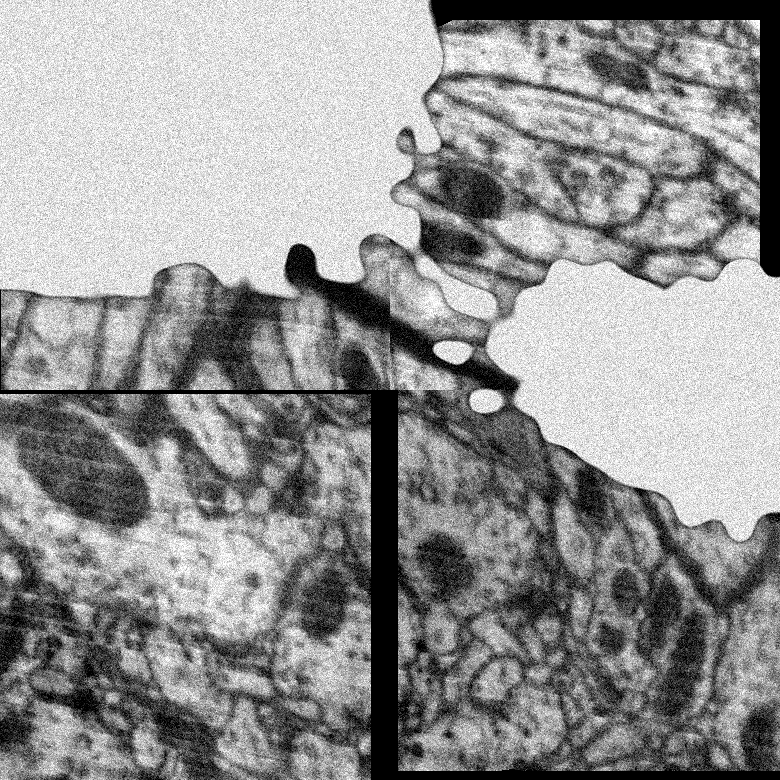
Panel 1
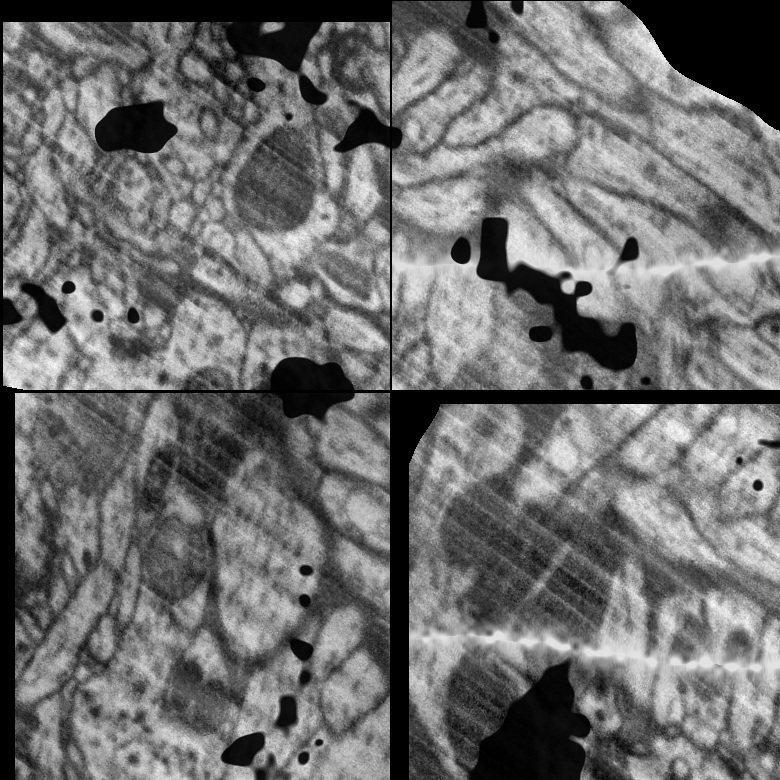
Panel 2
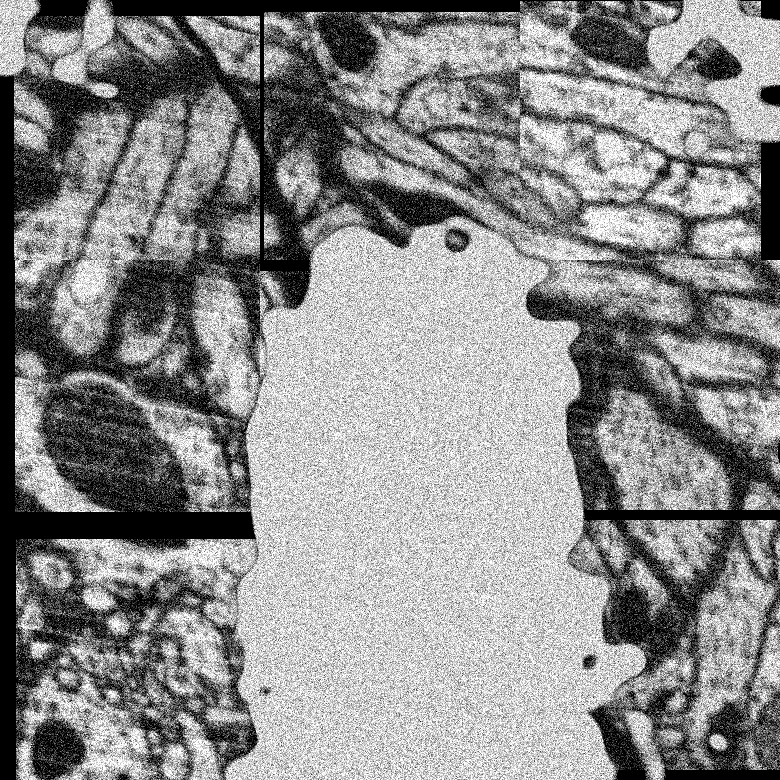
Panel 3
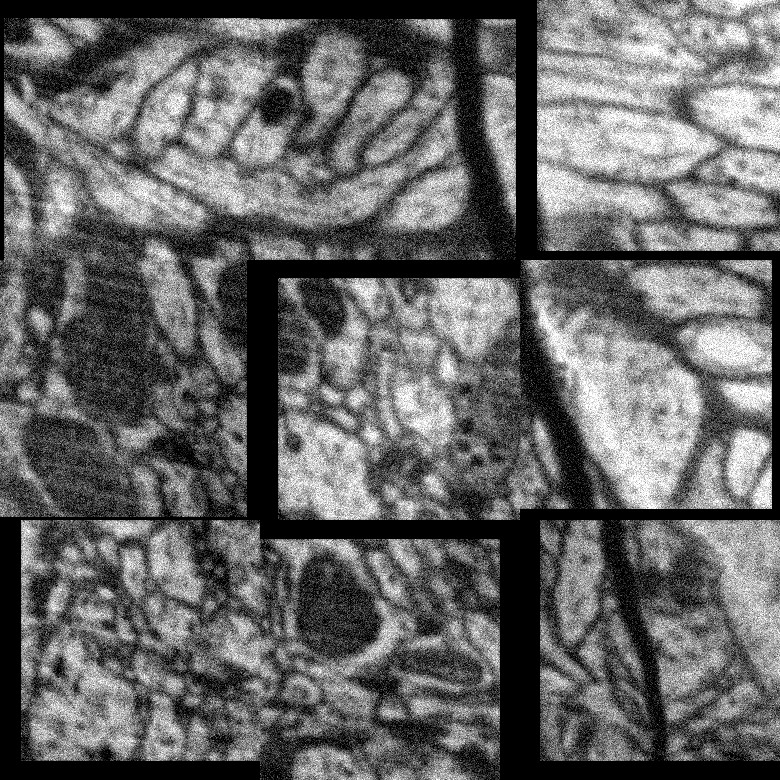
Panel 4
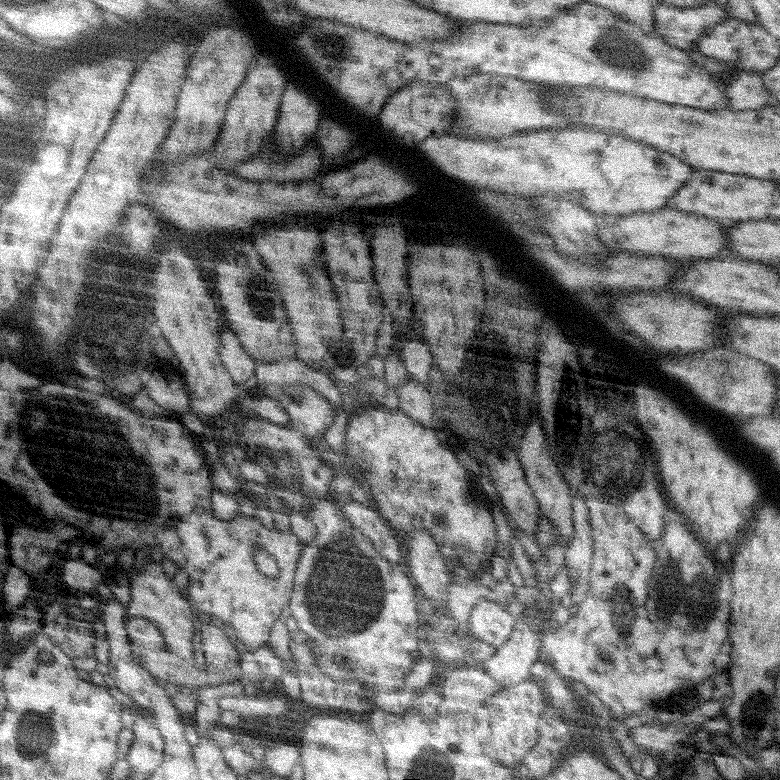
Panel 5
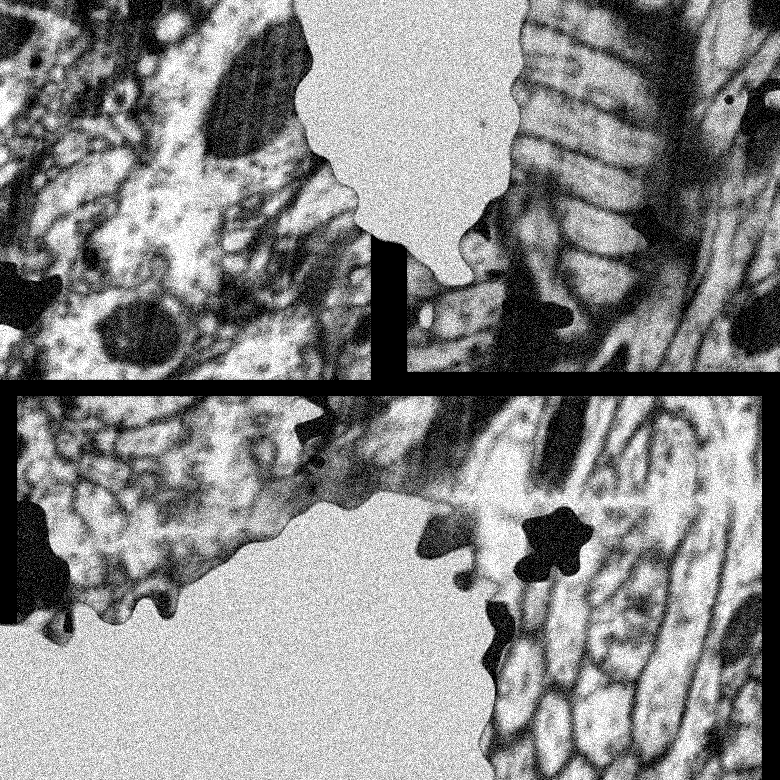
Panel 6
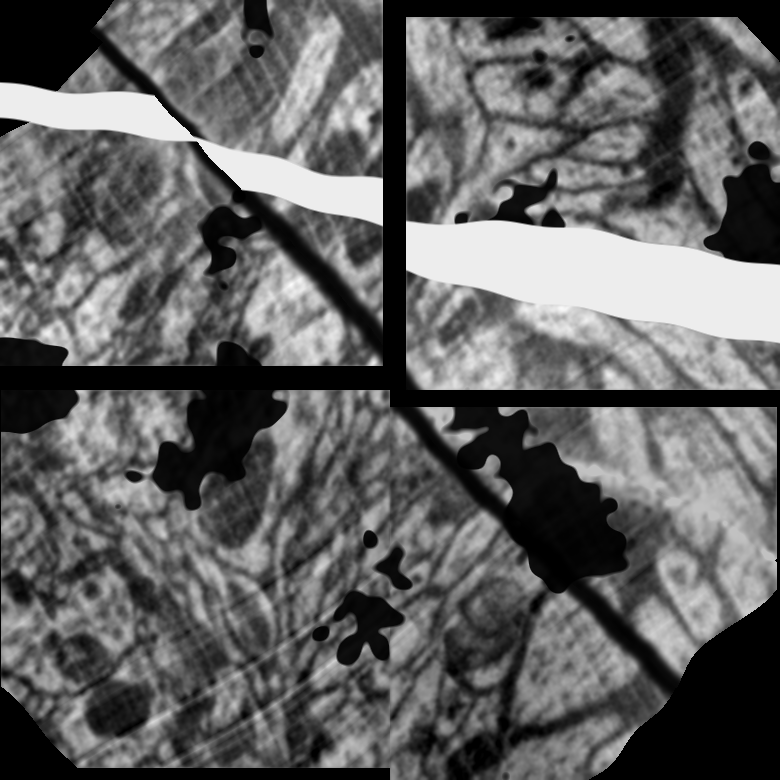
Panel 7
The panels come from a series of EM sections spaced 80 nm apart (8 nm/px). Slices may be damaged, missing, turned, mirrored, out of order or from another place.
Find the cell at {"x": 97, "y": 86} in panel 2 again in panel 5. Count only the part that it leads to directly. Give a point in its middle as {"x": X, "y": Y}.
{"x": 152, "y": 596}

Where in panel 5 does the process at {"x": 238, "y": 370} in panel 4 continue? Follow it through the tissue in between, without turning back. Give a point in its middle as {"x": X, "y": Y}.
{"x": 236, "y": 361}

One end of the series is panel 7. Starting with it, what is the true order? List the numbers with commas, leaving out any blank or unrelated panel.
7, 4, 2, 5, 3, 6, 1

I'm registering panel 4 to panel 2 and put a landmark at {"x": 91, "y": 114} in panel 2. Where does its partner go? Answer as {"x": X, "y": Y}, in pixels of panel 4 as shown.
{"x": 173, "y": 590}

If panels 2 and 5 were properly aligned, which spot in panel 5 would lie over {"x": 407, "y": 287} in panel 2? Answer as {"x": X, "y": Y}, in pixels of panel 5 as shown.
{"x": 380, "y": 270}

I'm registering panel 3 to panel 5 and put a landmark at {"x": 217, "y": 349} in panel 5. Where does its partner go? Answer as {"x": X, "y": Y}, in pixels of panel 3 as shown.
{"x": 247, "y": 335}

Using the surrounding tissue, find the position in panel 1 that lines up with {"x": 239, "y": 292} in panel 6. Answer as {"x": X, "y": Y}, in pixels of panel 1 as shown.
{"x": 289, "y": 491}

